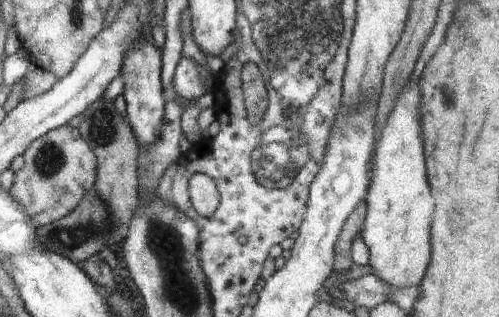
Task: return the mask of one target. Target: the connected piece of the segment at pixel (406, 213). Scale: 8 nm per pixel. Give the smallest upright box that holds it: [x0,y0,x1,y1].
[361,82,434,288]

